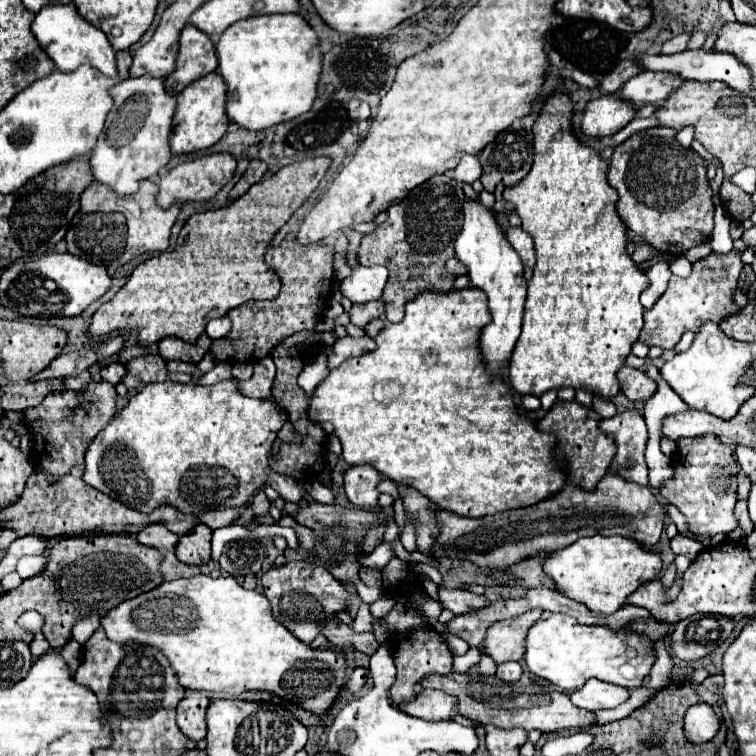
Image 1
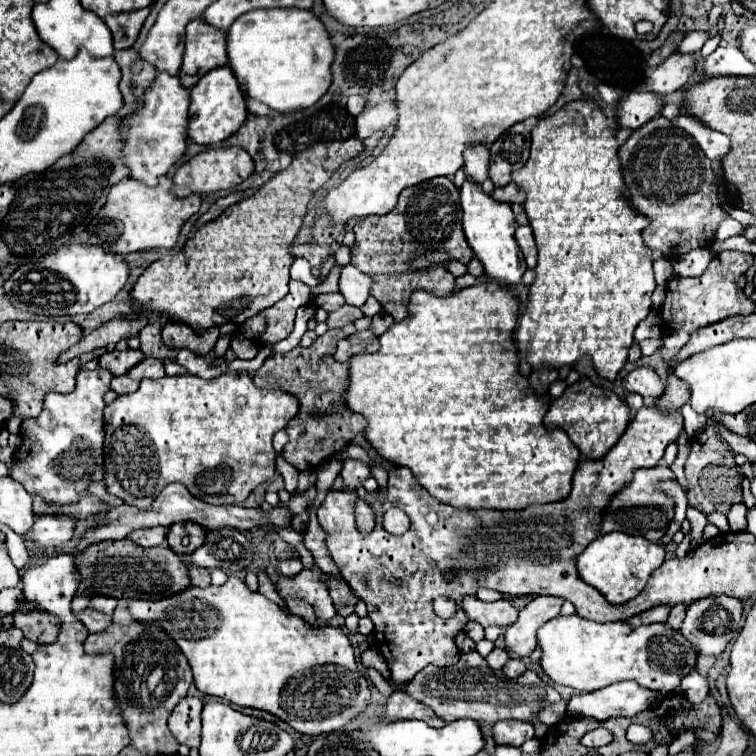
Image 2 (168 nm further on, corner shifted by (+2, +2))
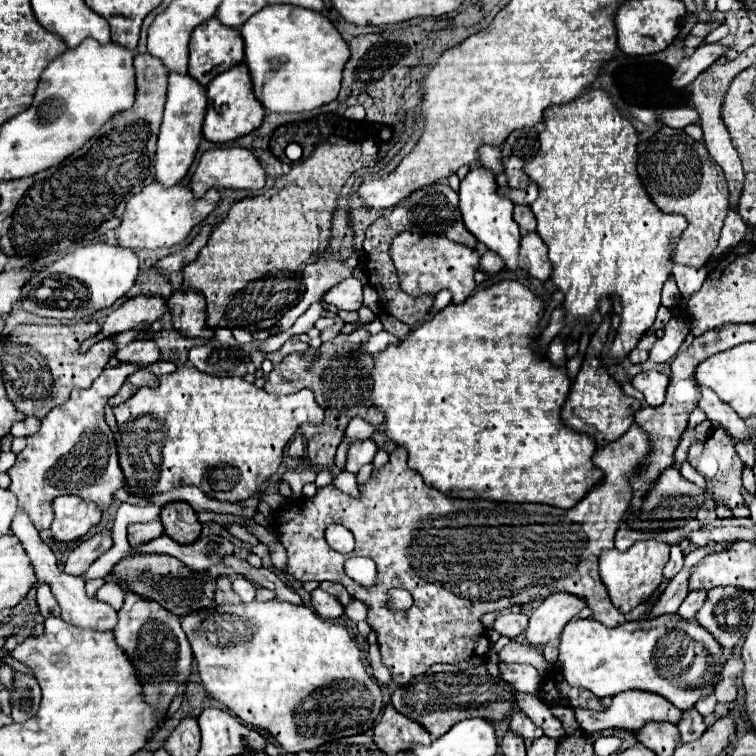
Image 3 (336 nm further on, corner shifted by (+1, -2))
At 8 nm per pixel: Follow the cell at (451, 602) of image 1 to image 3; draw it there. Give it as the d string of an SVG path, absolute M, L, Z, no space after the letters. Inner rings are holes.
M506 612L506 614L496 616L496 620L494 620L494 624L492 624L492 630L500 632L502 636L514 638L514 636L518 636L518 634L524 632L526 624L528 624L528 616L526 616L526 614Z

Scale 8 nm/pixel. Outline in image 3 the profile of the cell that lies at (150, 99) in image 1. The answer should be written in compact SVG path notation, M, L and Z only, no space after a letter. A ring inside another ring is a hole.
M170 72L164 120L158 132L156 156L154 156L154 176L156 176L156 182L160 182L162 186L174 186L186 176L202 138L204 112L206 112L206 88L200 86L188 74L182 76L182 74Z

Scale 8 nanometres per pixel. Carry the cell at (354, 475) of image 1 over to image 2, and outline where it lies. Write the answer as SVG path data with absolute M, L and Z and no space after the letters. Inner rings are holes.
M347 458L347 460L343 462L341 476L343 476L343 482L345 482L351 490L355 490L355 486L363 484L363 480L367 480L367 478L371 476L371 472L369 472L369 466L363 464L361 460L351 460L351 458Z

